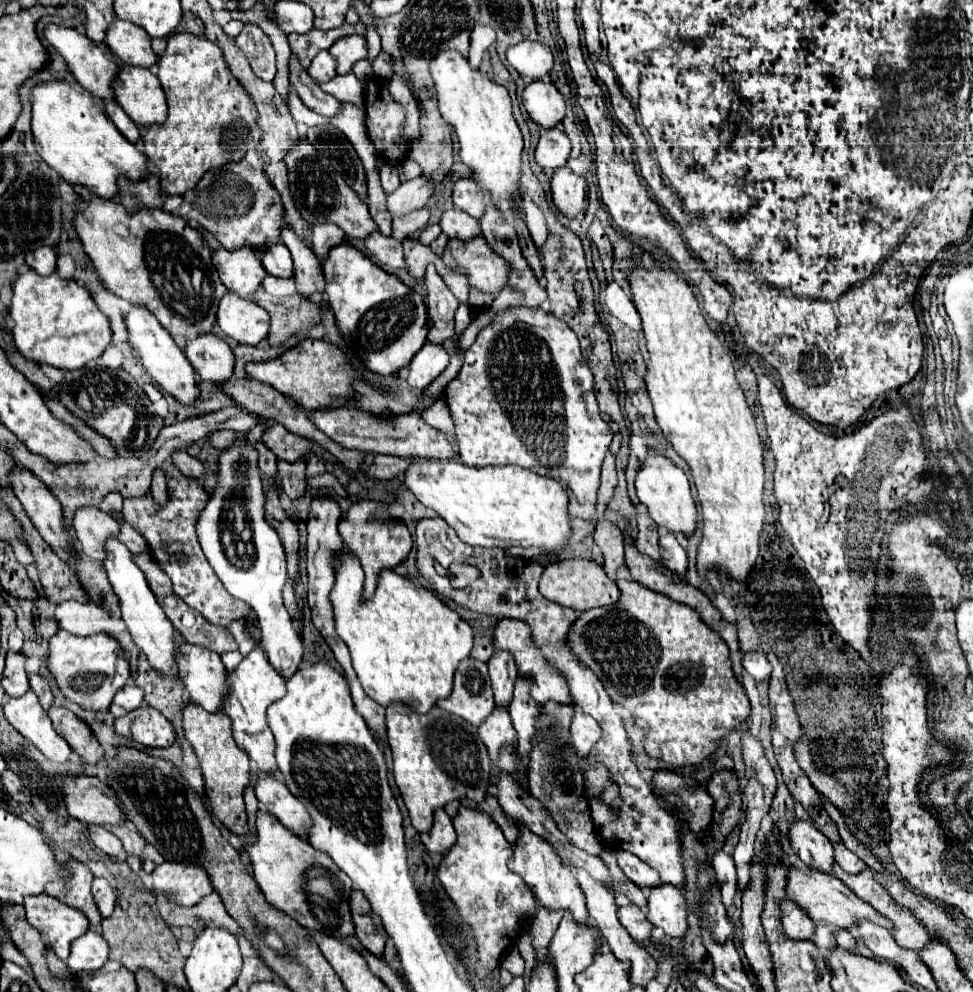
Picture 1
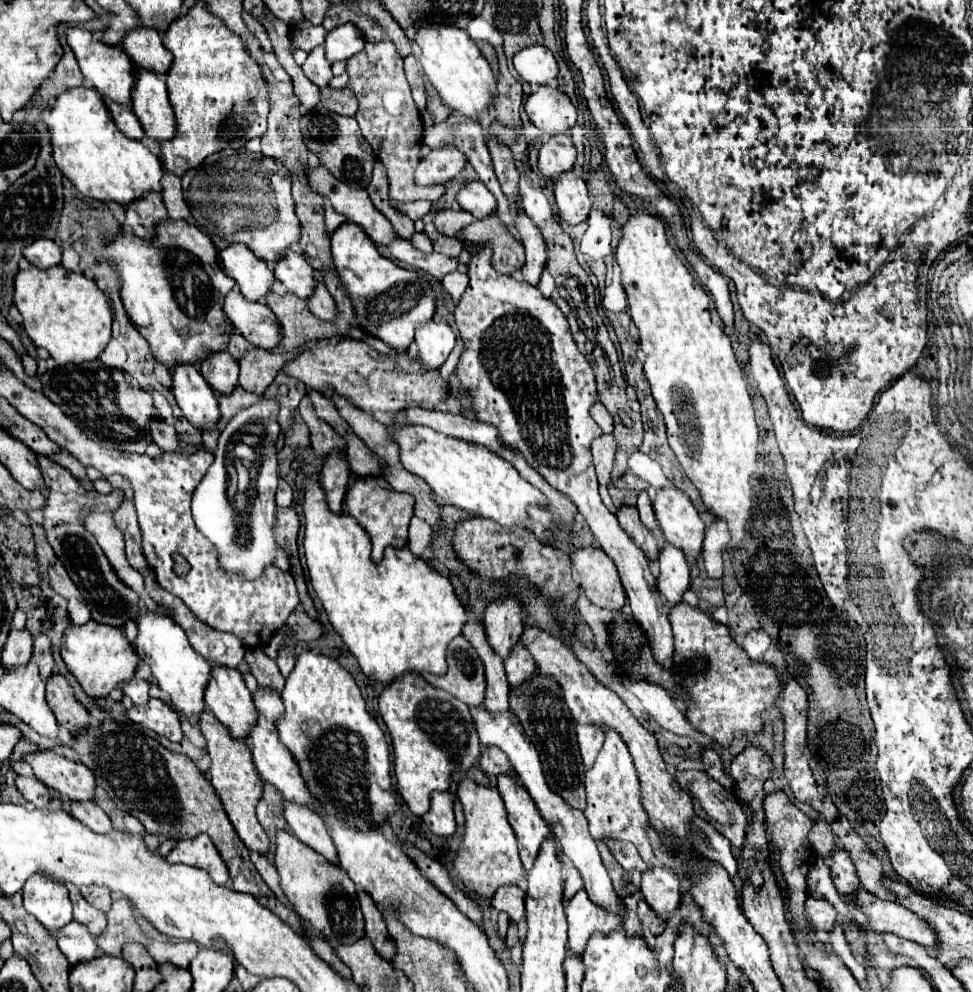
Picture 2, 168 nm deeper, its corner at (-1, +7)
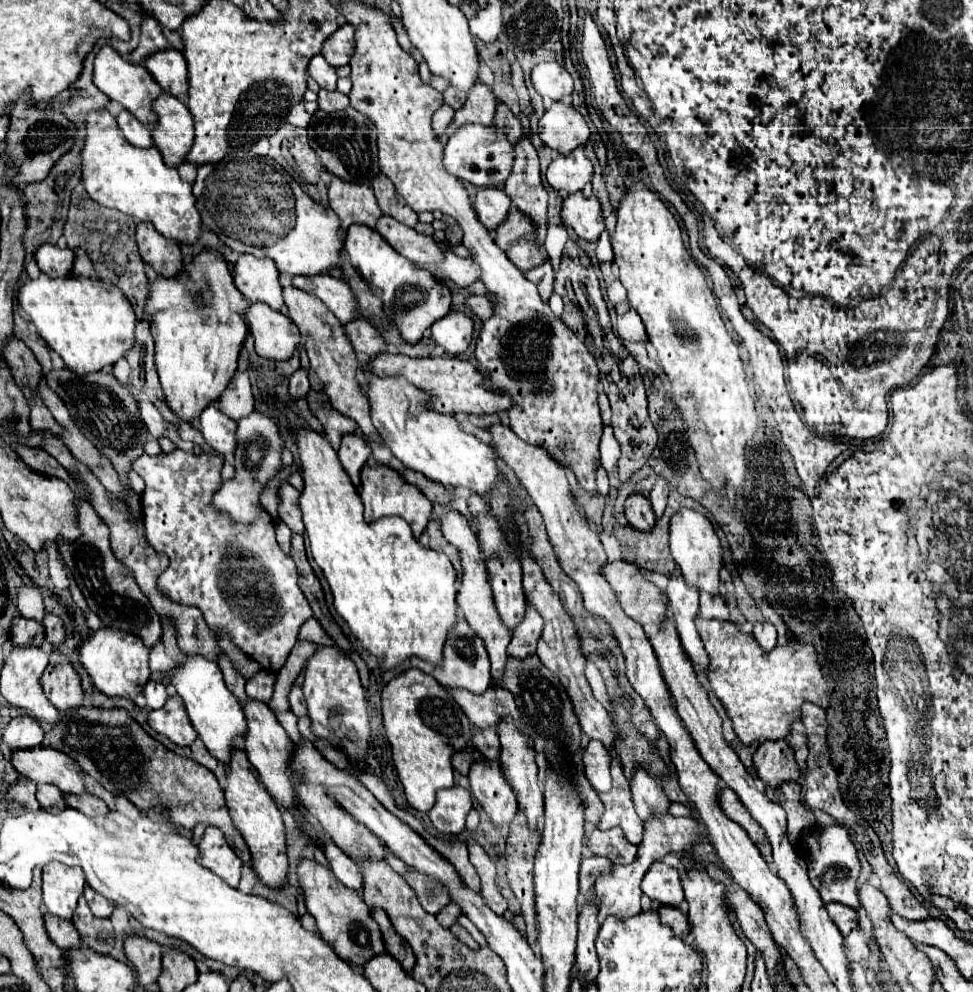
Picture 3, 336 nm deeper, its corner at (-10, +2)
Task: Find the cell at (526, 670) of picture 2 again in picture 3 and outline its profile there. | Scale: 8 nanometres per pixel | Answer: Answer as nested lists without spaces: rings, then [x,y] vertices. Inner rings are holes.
[[[528,608],[524,622],[520,622],[520,626],[512,632],[508,656],[516,658],[516,660],[524,660],[524,658],[536,654],[536,642],[540,638],[540,630],[542,630],[540,614],[536,614],[536,610]]]

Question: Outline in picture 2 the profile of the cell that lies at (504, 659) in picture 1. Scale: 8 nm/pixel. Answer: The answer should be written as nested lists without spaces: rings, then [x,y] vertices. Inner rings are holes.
[[[501,597],[487,605],[483,625],[491,647],[505,659],[523,633],[523,609],[517,597]]]

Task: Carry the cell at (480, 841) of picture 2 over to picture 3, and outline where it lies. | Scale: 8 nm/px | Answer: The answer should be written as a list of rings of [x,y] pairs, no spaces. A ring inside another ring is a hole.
[[[474,762],[468,780],[472,796],[488,814],[490,822],[494,826],[508,826],[518,812],[518,802],[504,780],[500,762]]]

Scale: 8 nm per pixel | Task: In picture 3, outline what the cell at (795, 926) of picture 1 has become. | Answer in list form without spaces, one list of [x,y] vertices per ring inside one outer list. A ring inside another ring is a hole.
[[[830,902],[830,904],[826,904],[826,910],[828,910],[832,922],[842,932],[842,936],[848,936],[848,932],[858,926],[858,916],[848,906],[838,904],[838,902]]]

